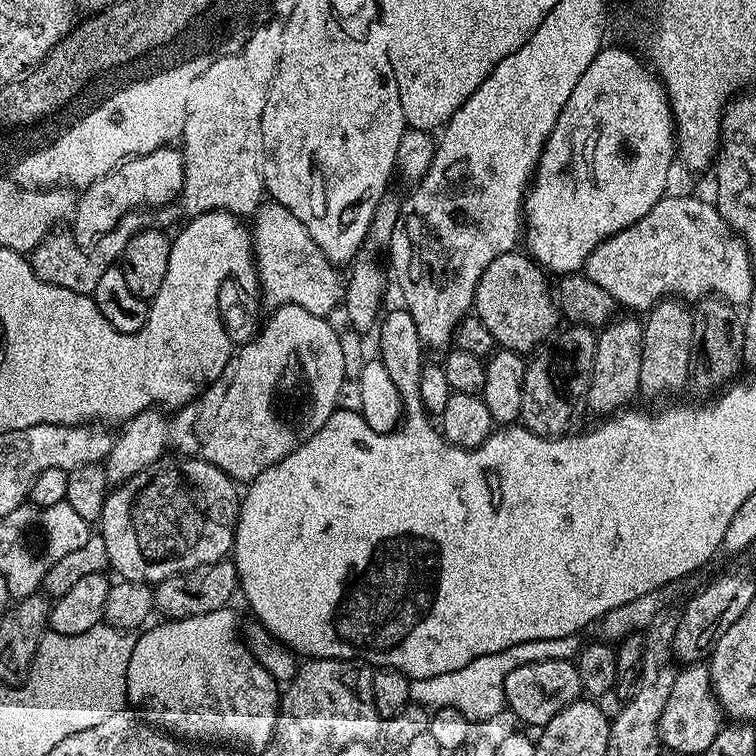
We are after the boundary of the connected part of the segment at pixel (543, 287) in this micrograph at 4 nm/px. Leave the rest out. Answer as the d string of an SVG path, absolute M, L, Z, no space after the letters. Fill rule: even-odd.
M504 252L494 258L486 270L482 270L482 278L478 278L476 287L474 315L490 330L500 348L528 354L540 346L535 344L542 343L544 339L547 341L557 331L556 323L562 320L562 313L553 293L548 293L548 284L544 281L545 269L531 255L521 252Z

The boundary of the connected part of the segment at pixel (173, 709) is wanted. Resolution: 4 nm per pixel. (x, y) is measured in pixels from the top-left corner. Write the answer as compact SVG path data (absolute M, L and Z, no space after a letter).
M231 607L219 608L210 614L191 616L185 620L160 622L164 624L144 630L149 632L141 631L136 636L136 645L130 654L130 666L126 670L127 703L137 704L141 708L139 711L153 725L167 730L173 737L188 742L209 740L212 744L233 744L236 748L249 748L260 754L274 734L278 685L270 674L266 674L266 670L262 670L244 645L232 611Z

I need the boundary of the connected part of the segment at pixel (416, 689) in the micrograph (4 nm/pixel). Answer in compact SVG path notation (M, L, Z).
M579 635L549 640L531 640L510 646L501 652L486 654L482 658L468 660L462 670L450 670L450 674L434 674L434 678L412 680L410 683L409 701L421 704L424 708L453 708L462 710L473 722L488 720L505 709L504 683L512 670L524 664L533 664L543 660L572 660L582 647Z

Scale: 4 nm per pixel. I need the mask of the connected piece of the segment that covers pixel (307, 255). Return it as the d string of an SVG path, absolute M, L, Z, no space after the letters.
M275 202L261 203L255 209L252 222L252 248L256 251L260 288L269 309L297 304L315 316L331 317L331 312L346 296L346 280L343 275L340 277L341 269L322 254L318 242L310 238L306 226L302 226L286 206Z

